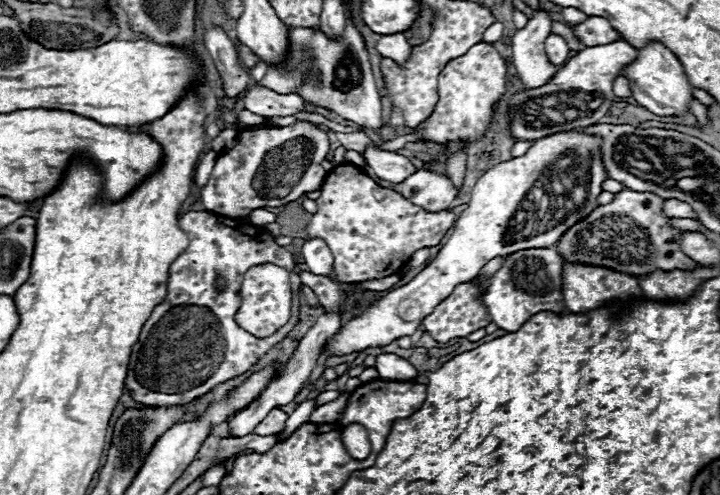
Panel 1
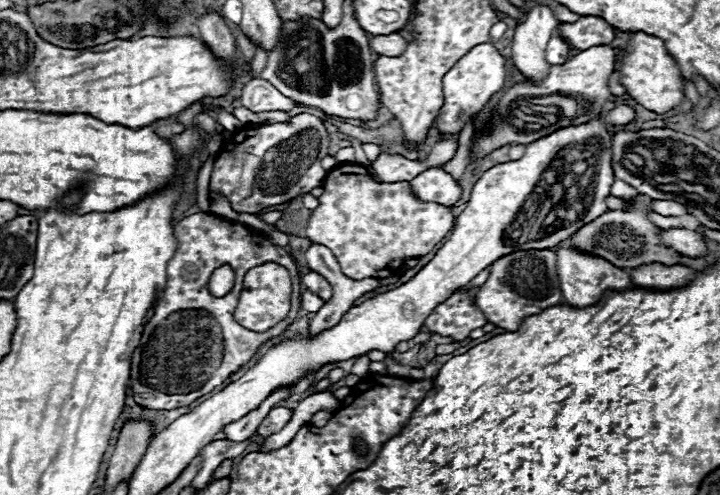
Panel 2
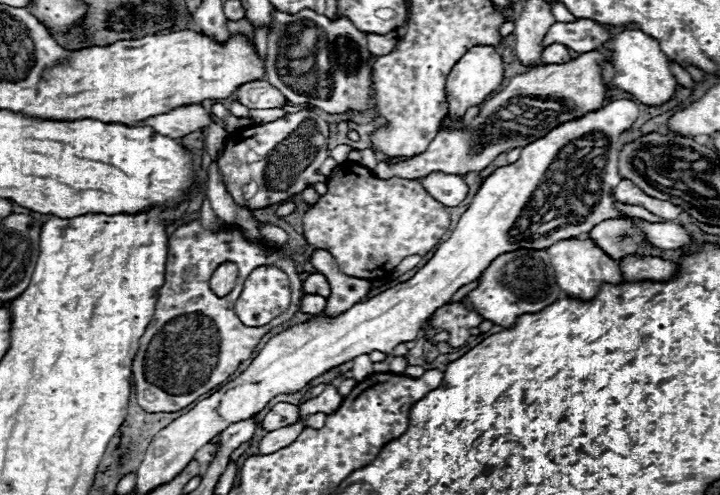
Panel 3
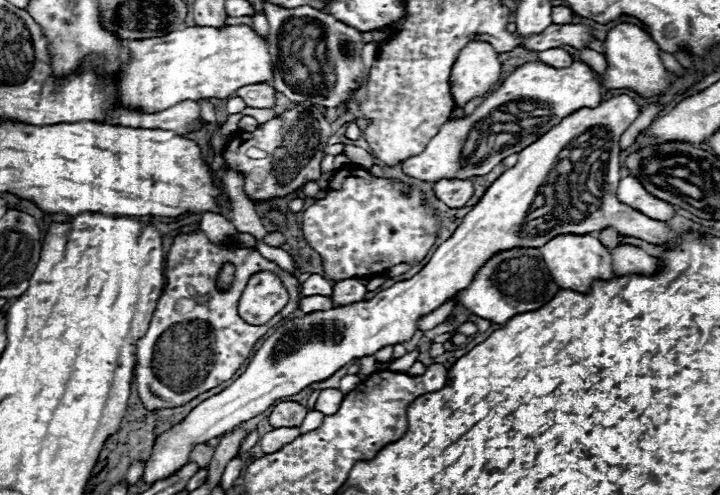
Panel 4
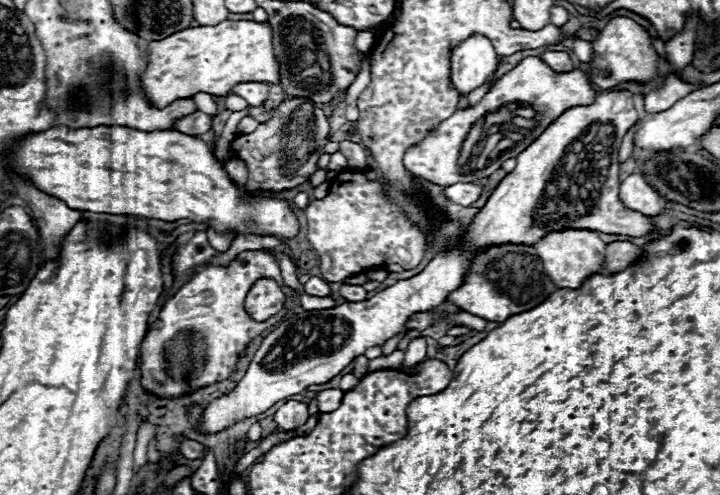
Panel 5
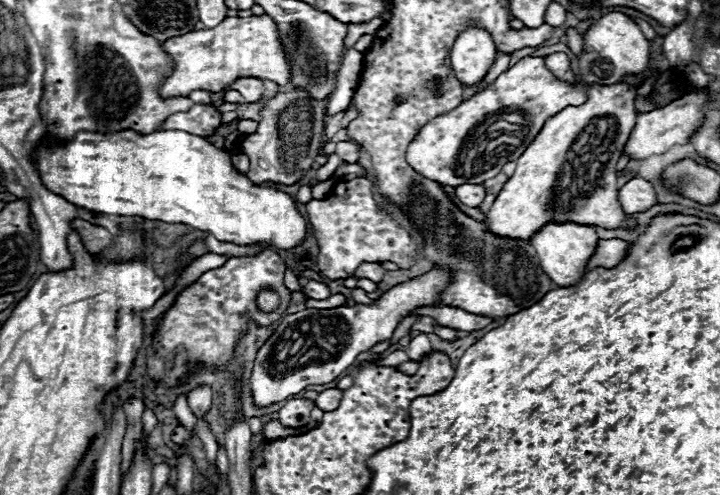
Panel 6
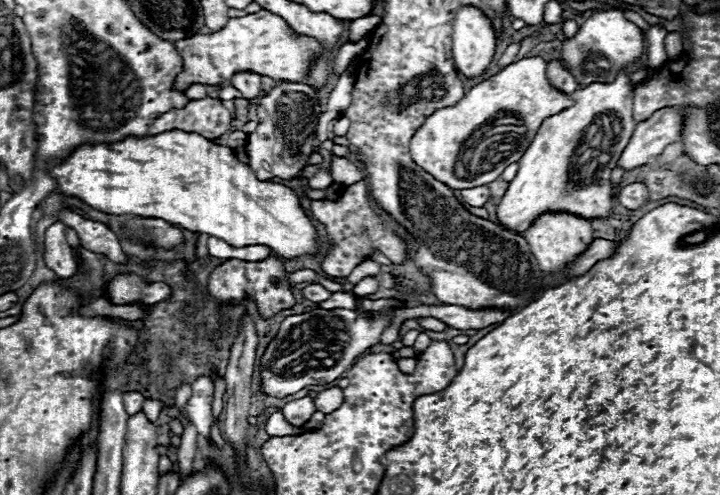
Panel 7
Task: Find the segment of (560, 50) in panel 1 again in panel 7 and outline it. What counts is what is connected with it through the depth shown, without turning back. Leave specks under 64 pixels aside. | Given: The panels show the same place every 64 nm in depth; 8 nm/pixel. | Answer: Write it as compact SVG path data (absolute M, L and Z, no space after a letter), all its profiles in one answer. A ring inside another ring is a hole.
M556 60L548 62L548 70L546 70L546 76L550 80L550 84L554 88L558 88L560 92L566 92L566 94L572 94L574 90L578 90L578 82L572 78L572 74Z

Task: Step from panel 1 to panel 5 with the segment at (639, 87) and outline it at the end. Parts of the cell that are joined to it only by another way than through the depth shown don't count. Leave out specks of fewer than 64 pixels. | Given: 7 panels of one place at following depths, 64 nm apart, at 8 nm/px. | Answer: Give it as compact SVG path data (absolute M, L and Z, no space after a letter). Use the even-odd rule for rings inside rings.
M614 16L608 20L608 24L596 34L596 40L592 42L594 58L588 64L588 78L602 90L614 88L624 80L638 80L640 84L648 84L658 72L656 72L656 52L650 42L650 34L636 24L630 18ZM594 70L594 76L592 76Z

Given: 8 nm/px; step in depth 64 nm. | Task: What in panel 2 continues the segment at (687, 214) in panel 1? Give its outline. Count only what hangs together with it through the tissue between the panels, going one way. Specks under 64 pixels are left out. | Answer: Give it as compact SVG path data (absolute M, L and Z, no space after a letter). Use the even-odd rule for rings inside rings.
M652 200L652 202L650 202L650 208L652 208L656 214L662 214L662 216L682 216L682 214L688 212L682 204L672 202L672 200Z

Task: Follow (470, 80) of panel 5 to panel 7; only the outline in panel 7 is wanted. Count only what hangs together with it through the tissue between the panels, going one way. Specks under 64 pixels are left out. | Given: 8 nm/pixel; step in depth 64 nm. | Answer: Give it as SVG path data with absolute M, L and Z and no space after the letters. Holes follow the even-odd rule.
M462 6L454 18L452 60L468 78L480 76L492 62L496 50L496 34L492 22L482 10Z

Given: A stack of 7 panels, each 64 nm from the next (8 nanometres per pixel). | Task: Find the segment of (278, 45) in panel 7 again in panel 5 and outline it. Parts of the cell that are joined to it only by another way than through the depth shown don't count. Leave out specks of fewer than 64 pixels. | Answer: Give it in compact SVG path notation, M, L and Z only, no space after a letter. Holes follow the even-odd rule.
M224 20L218 26L198 26L188 28L182 32L176 32L164 40L150 42L150 64L146 72L142 74L142 86L148 96L148 100L164 108L166 104L174 102L176 98L192 98L198 92L214 94L214 96L226 96L232 92L234 84L240 82L270 82L280 84L280 64L274 56L272 48L272 28L268 22L254 22L254 20Z

